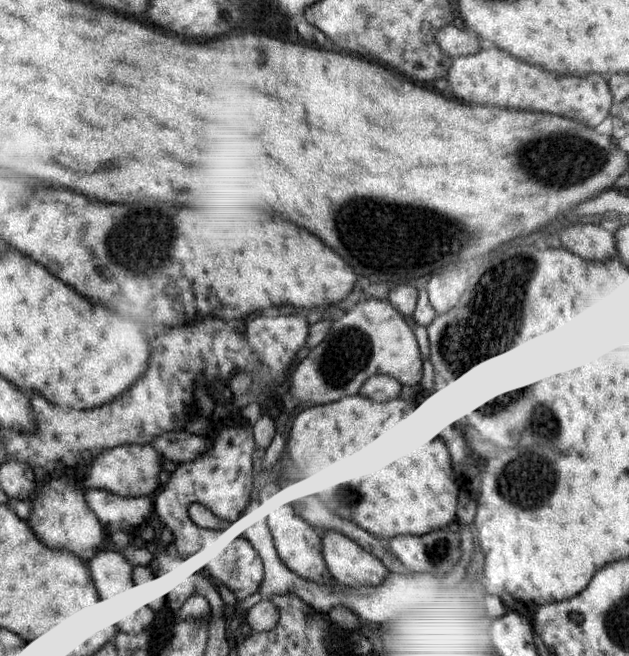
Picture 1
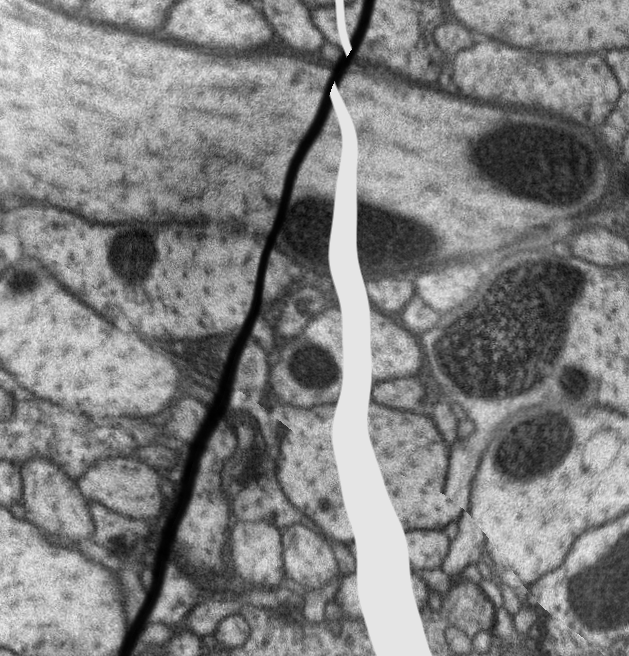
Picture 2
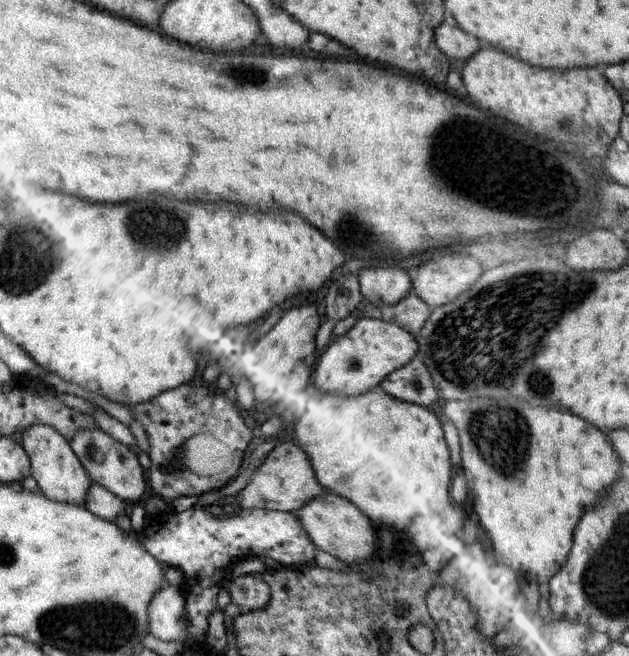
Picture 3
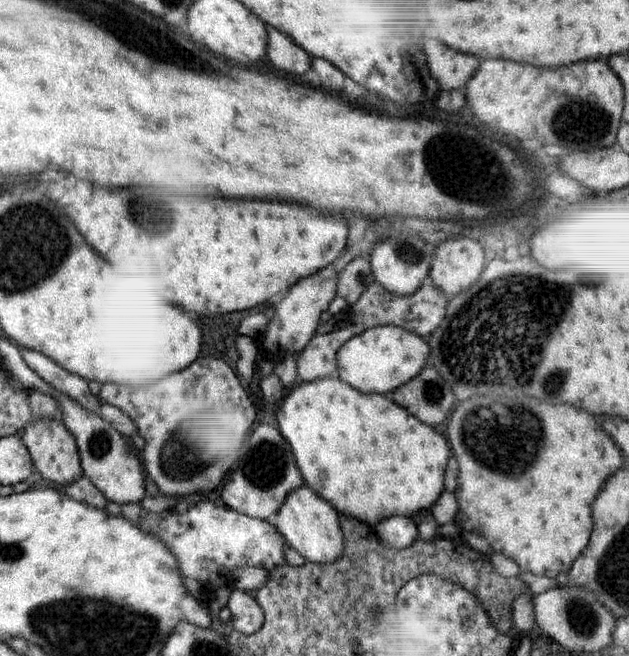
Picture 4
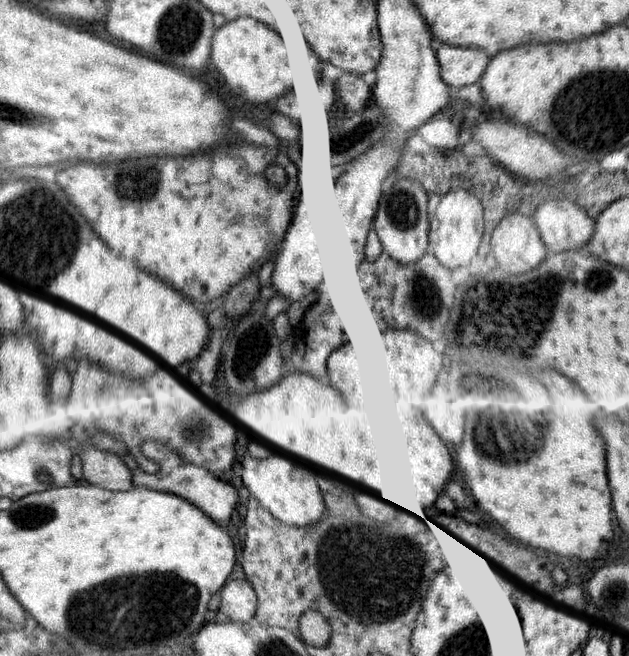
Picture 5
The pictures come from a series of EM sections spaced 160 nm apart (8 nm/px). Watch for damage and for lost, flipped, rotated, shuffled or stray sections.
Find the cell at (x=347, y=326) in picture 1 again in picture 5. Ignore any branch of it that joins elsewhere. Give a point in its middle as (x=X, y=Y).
(x=400, y=367)

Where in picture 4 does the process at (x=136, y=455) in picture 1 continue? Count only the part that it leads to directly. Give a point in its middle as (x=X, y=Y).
(x=107, y=461)

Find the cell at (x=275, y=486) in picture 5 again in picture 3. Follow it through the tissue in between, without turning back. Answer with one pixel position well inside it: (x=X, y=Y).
(x=344, y=533)

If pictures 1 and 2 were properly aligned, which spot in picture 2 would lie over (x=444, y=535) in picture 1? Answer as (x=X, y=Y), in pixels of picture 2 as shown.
(x=451, y=535)

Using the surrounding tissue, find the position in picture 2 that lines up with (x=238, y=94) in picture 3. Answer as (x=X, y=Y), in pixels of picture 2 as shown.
(x=252, y=98)

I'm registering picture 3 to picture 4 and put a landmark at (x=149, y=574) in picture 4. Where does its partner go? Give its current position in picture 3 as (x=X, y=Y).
(x=154, y=562)

